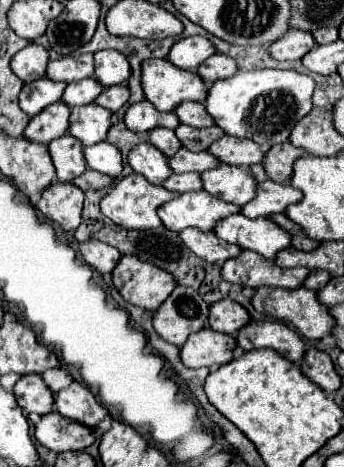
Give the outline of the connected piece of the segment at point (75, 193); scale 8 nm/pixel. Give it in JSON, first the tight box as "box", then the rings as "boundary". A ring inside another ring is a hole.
{"box":[37,183,83,231],"boundary":[[[57,183],[41,193],[37,209],[51,221],[59,223],[63,231],[75,231],[81,223],[83,191],[73,183]]]}

